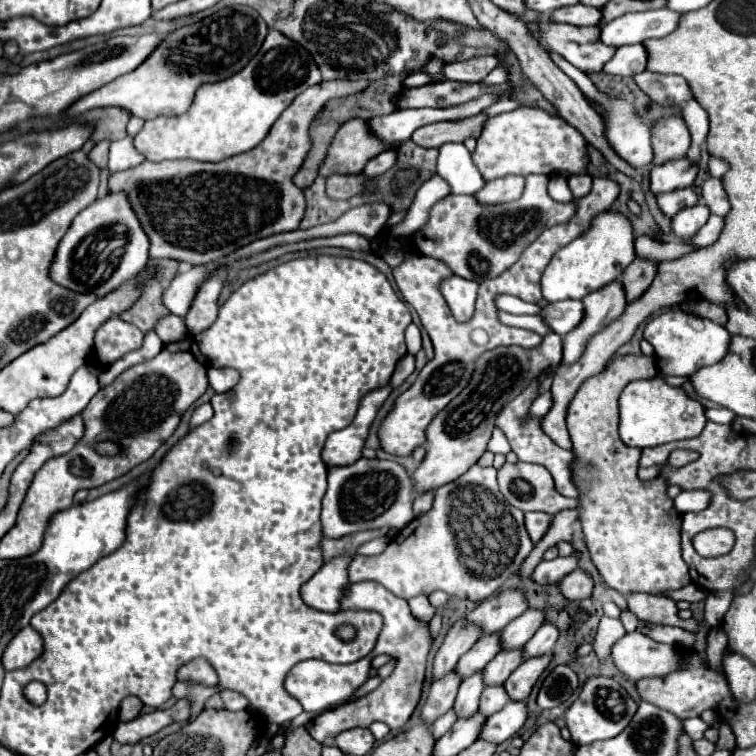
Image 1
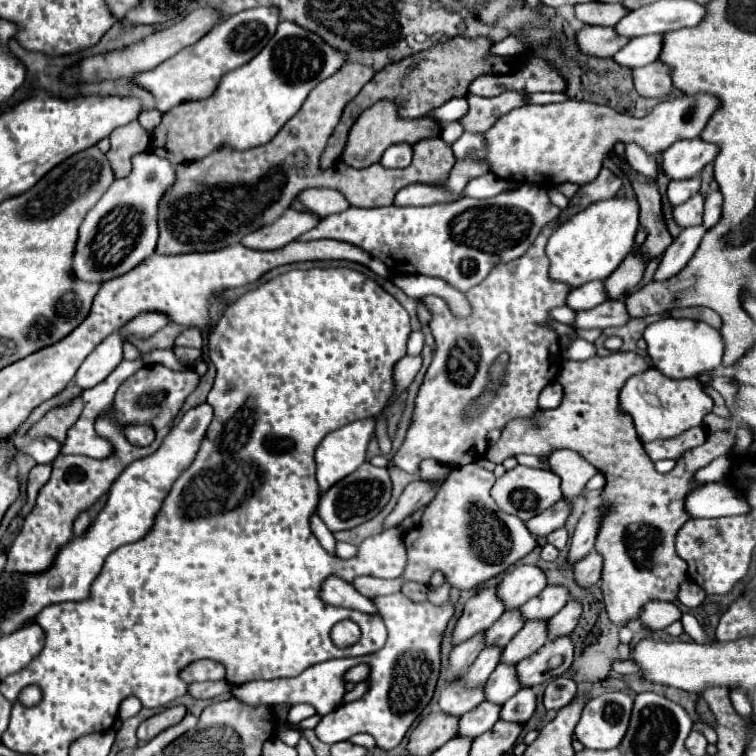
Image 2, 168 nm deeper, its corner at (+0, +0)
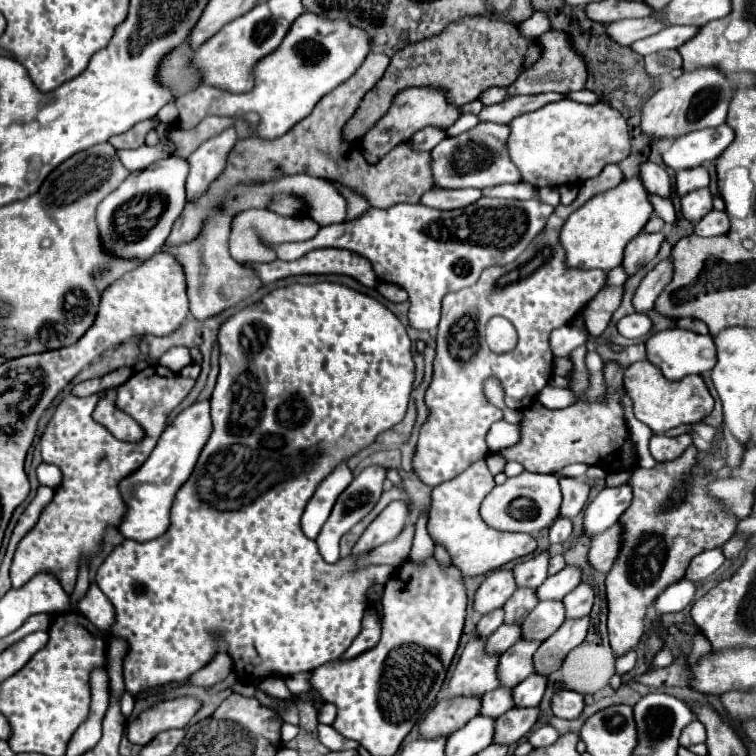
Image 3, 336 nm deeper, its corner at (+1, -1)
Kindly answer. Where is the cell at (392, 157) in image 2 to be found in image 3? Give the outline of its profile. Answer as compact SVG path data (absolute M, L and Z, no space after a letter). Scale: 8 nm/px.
M426 127L426 129L418 131L418 133L414 133L406 143L414 151L432 151L442 139L446 139L446 131L434 129L434 127Z

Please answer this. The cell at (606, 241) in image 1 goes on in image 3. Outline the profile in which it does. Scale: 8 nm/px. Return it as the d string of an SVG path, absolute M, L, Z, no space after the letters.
M638 177L624 179L616 189L600 193L574 211L560 231L560 243L566 251L566 265L580 269L610 271L622 263L624 247L644 229L652 215L652 205Z

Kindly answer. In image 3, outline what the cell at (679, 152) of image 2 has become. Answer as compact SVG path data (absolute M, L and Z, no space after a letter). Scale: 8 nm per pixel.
M728 125L716 129L702 129L678 137L668 151L662 153L662 159L674 171L694 169L708 161L714 161L734 139L734 131Z

